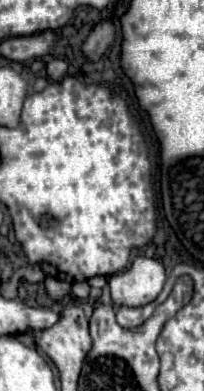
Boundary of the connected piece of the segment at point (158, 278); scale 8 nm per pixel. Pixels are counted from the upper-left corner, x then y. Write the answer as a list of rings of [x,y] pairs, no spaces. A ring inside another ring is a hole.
[[[136,257],[128,271],[110,277],[112,301],[122,307],[144,307],[158,297],[164,281],[166,271],[162,263],[148,257]]]

